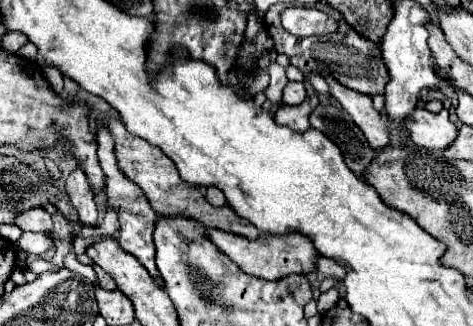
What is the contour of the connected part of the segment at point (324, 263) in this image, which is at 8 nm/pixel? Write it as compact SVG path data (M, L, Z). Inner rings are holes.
M318 258L316 272L306 274L306 278L308 278L310 282L314 282L314 280L322 282L322 280L326 280L326 278L332 278L332 280L336 280L336 282L342 282L344 276L346 276L346 268L344 268L342 264L338 264L336 260L332 260L332 258Z

